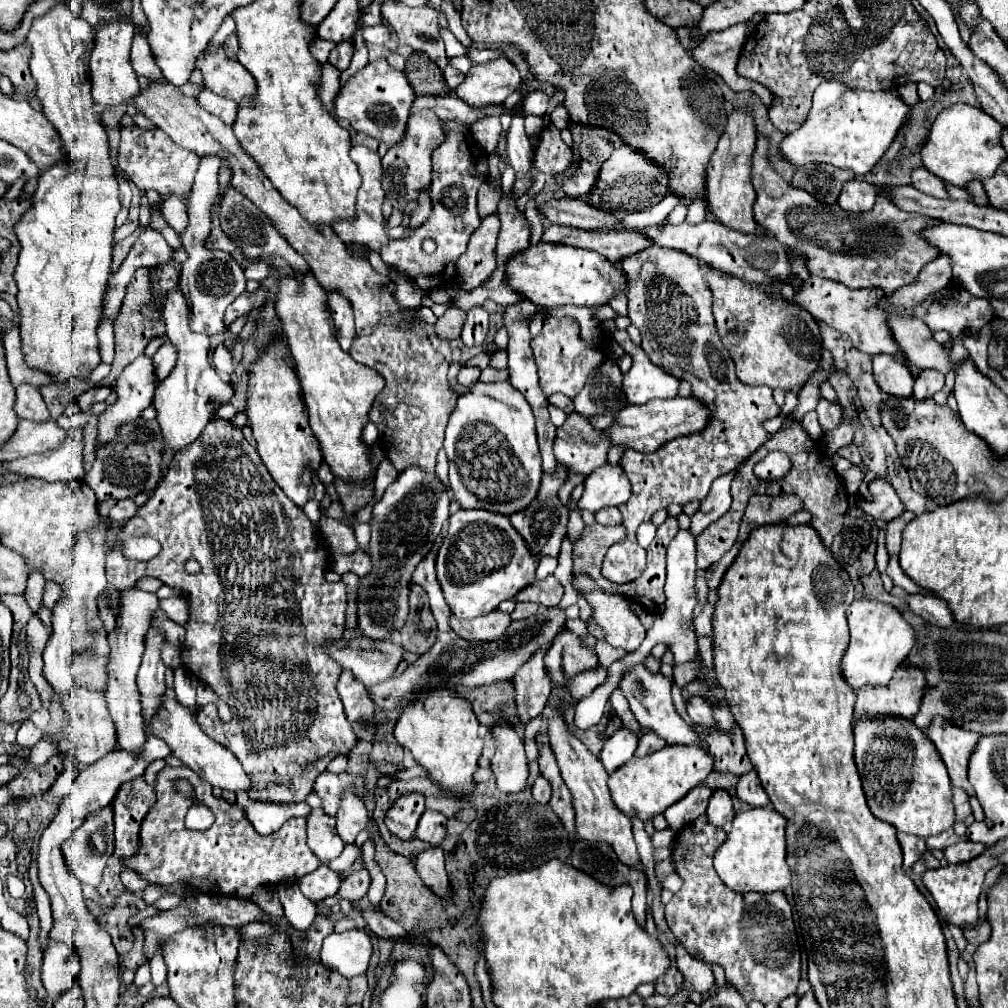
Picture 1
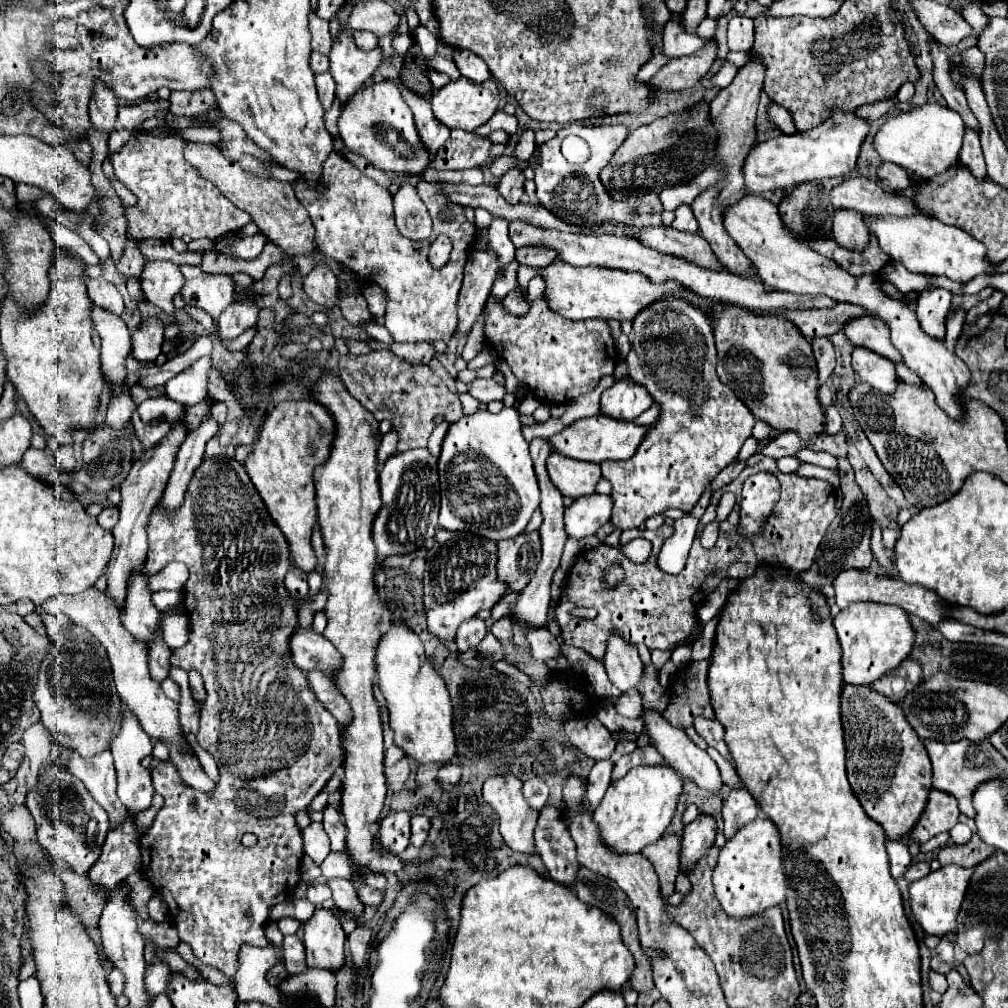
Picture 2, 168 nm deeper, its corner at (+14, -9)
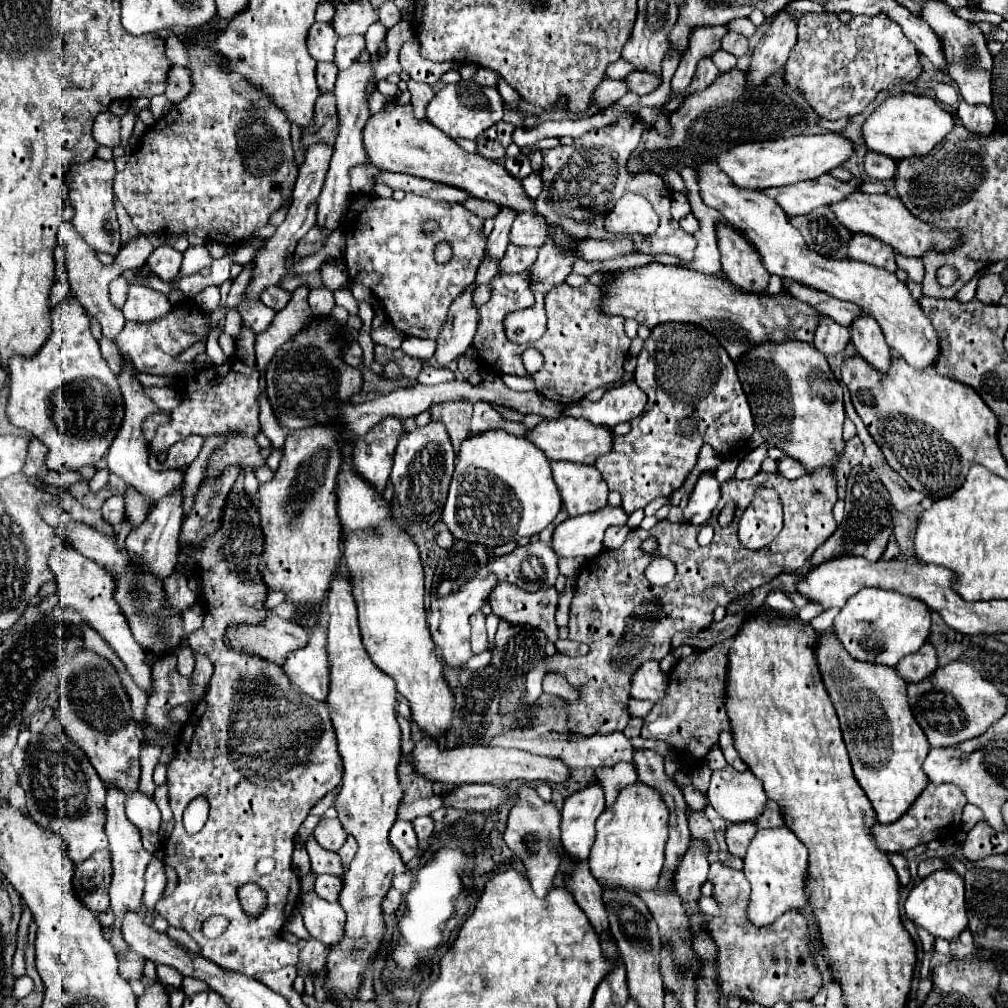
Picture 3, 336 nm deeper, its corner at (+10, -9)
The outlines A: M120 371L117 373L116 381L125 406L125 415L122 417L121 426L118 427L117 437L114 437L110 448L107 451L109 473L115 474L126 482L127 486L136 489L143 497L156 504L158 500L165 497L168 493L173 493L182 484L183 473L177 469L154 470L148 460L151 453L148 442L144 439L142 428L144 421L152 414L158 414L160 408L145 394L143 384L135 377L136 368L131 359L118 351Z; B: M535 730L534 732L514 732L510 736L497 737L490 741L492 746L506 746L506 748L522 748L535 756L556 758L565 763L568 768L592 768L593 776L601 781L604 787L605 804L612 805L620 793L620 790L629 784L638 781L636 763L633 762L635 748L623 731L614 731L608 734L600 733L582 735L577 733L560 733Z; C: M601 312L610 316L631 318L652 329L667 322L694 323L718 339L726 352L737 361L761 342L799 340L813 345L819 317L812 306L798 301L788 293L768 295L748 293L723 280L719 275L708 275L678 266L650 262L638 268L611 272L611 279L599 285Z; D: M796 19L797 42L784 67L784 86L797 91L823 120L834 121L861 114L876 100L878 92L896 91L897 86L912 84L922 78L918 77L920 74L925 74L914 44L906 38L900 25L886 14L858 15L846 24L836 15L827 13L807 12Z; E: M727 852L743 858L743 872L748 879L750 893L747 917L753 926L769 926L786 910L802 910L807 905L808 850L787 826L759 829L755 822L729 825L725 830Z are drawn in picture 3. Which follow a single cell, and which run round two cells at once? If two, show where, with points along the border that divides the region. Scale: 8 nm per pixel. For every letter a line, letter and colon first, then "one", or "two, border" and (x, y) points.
A: one
B: two, border (632, 762), (619, 761), (613, 765), (599, 768), (594, 772)
C: one
D: one
E: two, border (758, 828), (749, 841), (743, 857)

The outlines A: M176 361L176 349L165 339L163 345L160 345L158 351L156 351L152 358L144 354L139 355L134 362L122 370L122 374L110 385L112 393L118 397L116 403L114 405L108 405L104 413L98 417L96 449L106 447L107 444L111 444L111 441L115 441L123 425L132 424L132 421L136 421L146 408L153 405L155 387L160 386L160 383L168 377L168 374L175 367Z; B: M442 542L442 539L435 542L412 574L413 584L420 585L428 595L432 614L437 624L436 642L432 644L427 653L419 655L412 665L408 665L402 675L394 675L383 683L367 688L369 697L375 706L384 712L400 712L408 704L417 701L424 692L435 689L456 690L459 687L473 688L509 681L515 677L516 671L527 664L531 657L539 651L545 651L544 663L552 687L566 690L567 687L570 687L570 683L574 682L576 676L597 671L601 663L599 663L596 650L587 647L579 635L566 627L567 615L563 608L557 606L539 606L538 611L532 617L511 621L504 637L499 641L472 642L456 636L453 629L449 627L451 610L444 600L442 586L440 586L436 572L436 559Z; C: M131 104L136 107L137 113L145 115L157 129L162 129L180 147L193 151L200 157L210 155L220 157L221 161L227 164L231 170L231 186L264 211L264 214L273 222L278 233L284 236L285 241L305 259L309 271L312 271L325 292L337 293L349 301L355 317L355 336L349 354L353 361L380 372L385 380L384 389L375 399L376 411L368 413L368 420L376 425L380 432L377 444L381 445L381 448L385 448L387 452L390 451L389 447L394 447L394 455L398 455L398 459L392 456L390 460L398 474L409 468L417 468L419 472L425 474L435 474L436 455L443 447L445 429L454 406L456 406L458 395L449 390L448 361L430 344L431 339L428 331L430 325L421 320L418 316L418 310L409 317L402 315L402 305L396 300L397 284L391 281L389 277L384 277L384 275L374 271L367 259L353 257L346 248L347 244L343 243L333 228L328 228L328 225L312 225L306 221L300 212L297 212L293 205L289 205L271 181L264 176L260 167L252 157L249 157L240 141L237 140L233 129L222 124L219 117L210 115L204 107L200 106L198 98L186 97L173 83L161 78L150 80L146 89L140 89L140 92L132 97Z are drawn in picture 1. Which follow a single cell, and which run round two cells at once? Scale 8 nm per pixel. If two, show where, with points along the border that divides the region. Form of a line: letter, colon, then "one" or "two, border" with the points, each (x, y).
A: two, border (151, 358), (152, 373), (154, 387)
B: two, border (567, 628), (559, 633), (551, 643), (551, 646), (545, 651)
C: one

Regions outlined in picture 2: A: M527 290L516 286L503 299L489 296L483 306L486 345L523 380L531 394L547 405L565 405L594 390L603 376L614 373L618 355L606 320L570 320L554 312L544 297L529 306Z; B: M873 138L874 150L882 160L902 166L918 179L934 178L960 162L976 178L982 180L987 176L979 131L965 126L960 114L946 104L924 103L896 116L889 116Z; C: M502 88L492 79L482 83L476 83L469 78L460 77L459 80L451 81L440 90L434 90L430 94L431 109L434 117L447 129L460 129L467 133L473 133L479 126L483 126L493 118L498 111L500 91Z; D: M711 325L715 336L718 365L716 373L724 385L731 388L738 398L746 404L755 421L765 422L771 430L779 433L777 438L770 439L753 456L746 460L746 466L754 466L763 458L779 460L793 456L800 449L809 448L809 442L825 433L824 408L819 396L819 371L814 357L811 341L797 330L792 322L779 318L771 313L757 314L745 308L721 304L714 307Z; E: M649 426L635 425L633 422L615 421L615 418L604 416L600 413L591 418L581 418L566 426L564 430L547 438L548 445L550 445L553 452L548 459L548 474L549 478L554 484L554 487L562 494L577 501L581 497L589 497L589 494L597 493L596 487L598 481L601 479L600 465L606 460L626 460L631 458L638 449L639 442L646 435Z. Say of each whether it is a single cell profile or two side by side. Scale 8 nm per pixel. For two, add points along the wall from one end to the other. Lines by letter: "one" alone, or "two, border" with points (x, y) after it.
A: two, border (503, 299), (503, 306), (516, 314), (524, 313), (530, 306)
B: two, border (965, 126), (959, 149), (960, 161)
C: one
D: two, border (779, 433), (793, 432), (807, 443)
E: two, border (553, 452), (557, 451), (570, 458), (598, 464)

